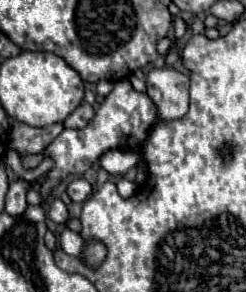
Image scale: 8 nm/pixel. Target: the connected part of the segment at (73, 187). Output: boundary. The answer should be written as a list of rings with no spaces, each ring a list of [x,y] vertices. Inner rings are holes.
[[[78,178],[78,180],[68,184],[68,196],[74,202],[84,202],[90,196],[90,192],[92,192],[92,186],[86,180],[82,180],[82,178]]]

